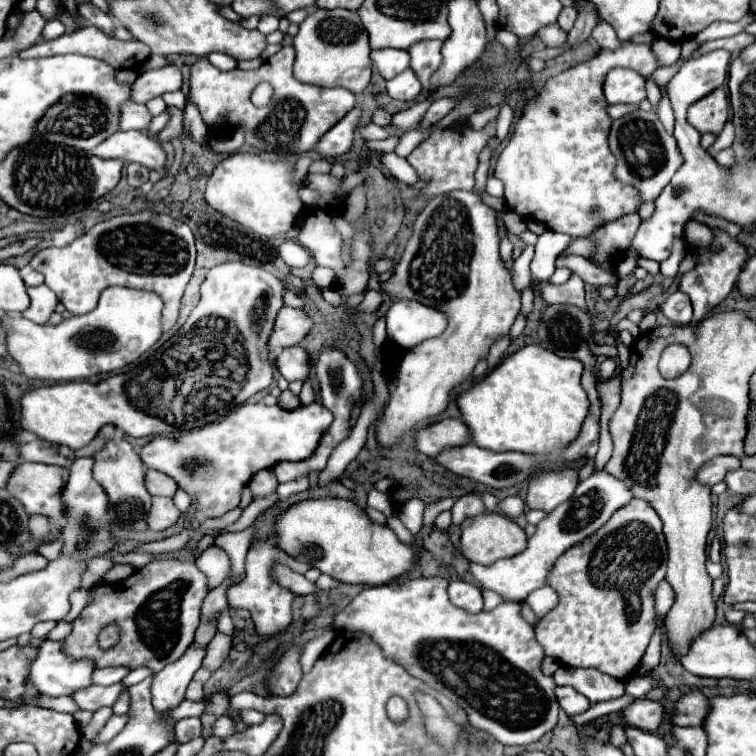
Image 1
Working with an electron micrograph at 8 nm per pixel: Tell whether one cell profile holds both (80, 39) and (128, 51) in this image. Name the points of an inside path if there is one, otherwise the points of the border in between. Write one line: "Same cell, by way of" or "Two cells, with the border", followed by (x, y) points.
Same cell, by way of (104, 47)

